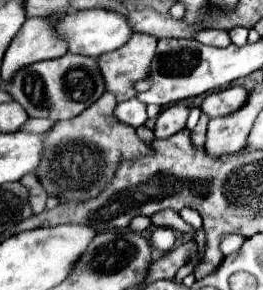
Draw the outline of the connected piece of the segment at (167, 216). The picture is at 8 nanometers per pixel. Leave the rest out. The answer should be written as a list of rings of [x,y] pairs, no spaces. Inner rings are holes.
[[[165,209],[151,215],[151,223],[155,227],[169,227],[169,229],[175,229],[175,231],[181,231],[181,233],[193,233],[195,229],[191,225],[187,225],[183,219],[181,219],[179,213],[173,209]]]

